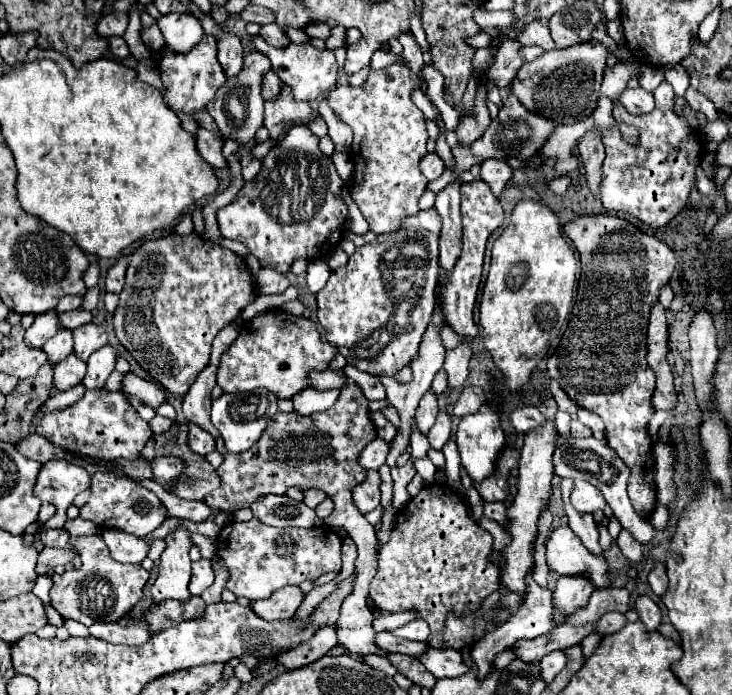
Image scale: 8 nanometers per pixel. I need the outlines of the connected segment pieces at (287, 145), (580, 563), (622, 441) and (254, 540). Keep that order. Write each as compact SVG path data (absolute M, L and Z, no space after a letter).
M304 123L294 125L294 127L288 129L288 133L284 135L284 139L276 141L274 147L268 151L268 155L262 159L262 169L260 169L260 173L258 173L252 181L246 181L246 183L244 183L244 187L240 189L240 193L236 195L236 199L234 199L232 203L228 203L226 207L218 209L218 213L216 213L218 227L220 227L220 231L222 231L222 235L224 235L226 239L234 239L234 241L244 243L244 245L250 249L250 253L256 255L256 257L260 259L260 265L262 265L262 267L270 267L270 269L274 269L274 271L278 271L278 273L288 273L288 271L290 271L290 265L292 265L294 259L326 257L326 255L328 255L328 253L342 241L344 223L346 223L346 219L348 219L348 207L346 207L346 203L344 203L344 199L342 199L342 195L340 195L342 185L344 185L344 181L342 181L340 175L336 173L336 167L334 167L332 159L326 157L326 155L320 151L320 147L318 147L318 137L316 137Z
M556 527L550 531L546 557L548 567L558 575L584 575L586 579L596 581L596 589L610 587L608 561L604 555L594 555L588 551L570 527Z
M584 215L576 217L564 227L564 233L572 239L580 253L582 273L578 281L576 301L570 313L568 327L562 335L560 345L548 357L548 375L560 383L560 387L574 399L580 407L594 411L606 423L606 441L618 453L618 457L628 465L628 497L640 515L648 515L656 505L656 485L654 485L654 457L652 441L648 435L648 421L654 415L652 393L656 377L646 363L646 327L652 305L658 301L660 289L670 281L676 257L668 245L638 231L634 225L626 223L614 215Z
M250 519L246 523L232 521L218 535L218 555L230 571L226 587L238 597L248 597L250 601L268 599L274 591L286 585L300 585L324 573L340 571L340 547L340 535L336 535L336 529L326 525L312 529L276 529L258 519Z

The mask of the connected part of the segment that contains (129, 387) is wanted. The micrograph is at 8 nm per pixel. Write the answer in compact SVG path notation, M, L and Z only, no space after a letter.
M134 373L124 375L124 379L120 383L120 391L124 395L132 395L132 397L140 399L142 403L146 403L152 409L156 409L166 399L164 391L156 383L150 383L146 379L142 379L142 377L136 377Z

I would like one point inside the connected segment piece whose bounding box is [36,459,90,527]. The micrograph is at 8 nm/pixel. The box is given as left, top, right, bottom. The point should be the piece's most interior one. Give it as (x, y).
(59, 482)

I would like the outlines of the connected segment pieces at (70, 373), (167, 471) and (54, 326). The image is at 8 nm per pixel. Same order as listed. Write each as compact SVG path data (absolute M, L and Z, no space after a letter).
M70 353L64 361L54 365L54 387L58 391L66 391L74 385L78 385L86 375L86 363L78 359L74 353Z
M160 457L150 463L154 471L154 481L158 481L164 489L172 491L172 483L184 473L184 461L176 457Z
M56 311L36 315L36 321L24 333L24 343L28 343L30 347L36 347L36 349L42 349L42 345L52 335L56 335L58 329L60 329L60 323L58 323L58 313Z

